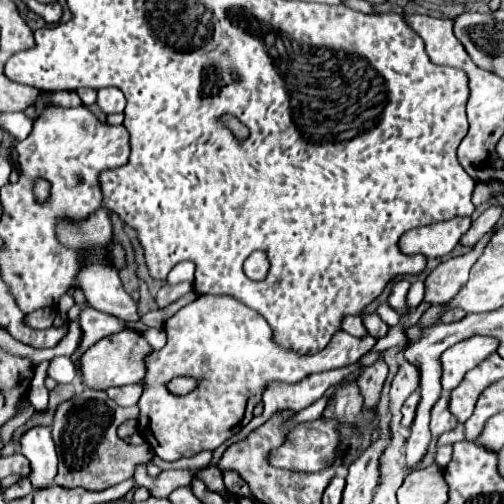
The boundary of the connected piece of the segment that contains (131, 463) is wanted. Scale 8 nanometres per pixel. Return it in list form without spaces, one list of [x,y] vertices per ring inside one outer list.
[[[83,388],[73,400],[63,402],[57,408],[51,428],[59,456],[59,474],[55,484],[61,488],[85,488],[99,492],[131,478],[139,464],[147,464],[153,458],[149,444],[131,446],[117,436],[117,428],[129,418],[139,418],[139,406],[121,408],[109,400],[105,392],[93,388]]]

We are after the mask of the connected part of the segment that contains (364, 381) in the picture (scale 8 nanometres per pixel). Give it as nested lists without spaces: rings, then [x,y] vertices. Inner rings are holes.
[[[377,360],[373,366],[365,368],[359,378],[359,392],[365,400],[365,408],[373,410],[379,404],[379,394],[383,390],[383,382],[387,378],[387,364],[383,360]]]

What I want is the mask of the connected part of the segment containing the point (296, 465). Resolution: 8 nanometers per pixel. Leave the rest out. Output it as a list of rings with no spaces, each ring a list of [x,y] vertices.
[[[313,420],[313,422],[303,422],[293,428],[293,432],[287,436],[285,444],[273,450],[271,454],[271,464],[277,468],[285,468],[291,472],[321,472],[325,470],[333,460],[335,460],[335,450],[337,450],[339,434],[337,434],[337,422],[325,422],[325,420]]]

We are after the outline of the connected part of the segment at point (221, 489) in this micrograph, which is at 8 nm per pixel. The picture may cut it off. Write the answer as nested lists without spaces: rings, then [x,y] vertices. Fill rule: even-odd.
[[[217,466],[207,468],[207,470],[201,470],[201,472],[197,474],[197,478],[201,478],[211,490],[219,492],[223,498],[229,496],[229,492],[227,492],[227,488],[225,488],[225,484],[223,484],[223,474],[221,474],[221,470],[219,470]]]

